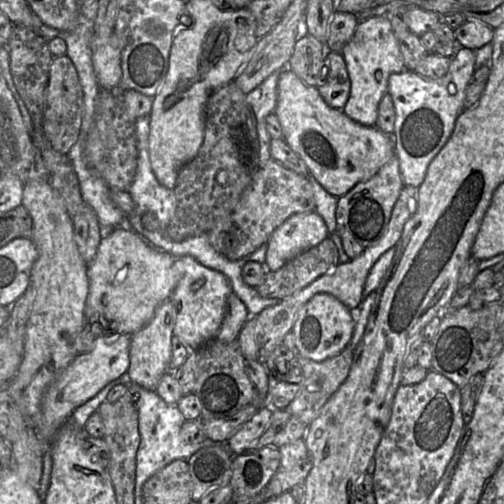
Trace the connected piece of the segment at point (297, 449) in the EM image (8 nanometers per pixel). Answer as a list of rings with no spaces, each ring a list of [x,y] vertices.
[[[304,439],[283,445],[279,451],[280,466],[265,488],[266,500],[289,492],[297,484],[304,484],[312,468],[312,456]]]

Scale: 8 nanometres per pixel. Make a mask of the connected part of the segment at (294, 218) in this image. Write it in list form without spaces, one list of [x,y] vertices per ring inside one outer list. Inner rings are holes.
[[[315,210],[293,214],[269,238],[266,269],[280,269],[291,259],[315,247],[329,236],[324,219]]]

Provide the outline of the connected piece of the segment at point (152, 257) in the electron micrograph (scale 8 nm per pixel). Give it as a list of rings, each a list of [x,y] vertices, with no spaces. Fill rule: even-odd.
[[[114,227],[110,230],[109,234],[105,236],[98,247],[95,258],[88,264],[88,278],[89,278],[89,294],[85,304],[86,317],[85,320],[89,321],[93,326],[91,330],[94,331],[96,336],[117,336],[120,334],[132,335],[137,331],[144,328],[153,318],[157,307],[166,299],[171,298],[174,289],[178,283],[178,272],[174,266],[175,257],[165,250],[155,250],[150,247],[144,239],[133,230],[127,230],[122,227]]]

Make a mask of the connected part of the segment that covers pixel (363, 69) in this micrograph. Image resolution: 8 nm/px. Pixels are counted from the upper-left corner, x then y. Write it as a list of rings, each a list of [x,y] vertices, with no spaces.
[[[385,15],[360,20],[353,37],[345,45],[341,54],[350,79],[350,95],[342,111],[364,126],[376,126],[378,106],[387,92],[389,76],[405,70],[390,20]]]

